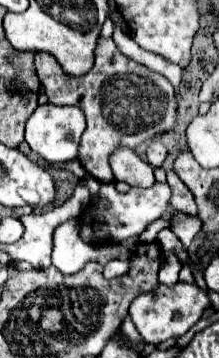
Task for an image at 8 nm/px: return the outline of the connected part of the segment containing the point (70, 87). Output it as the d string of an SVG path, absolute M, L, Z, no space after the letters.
M99 37L95 51L95 66L81 78L65 74L57 60L47 52L35 54L35 66L49 104L79 106L85 112L87 128L79 144L79 162L87 174L99 182L113 182L113 172L109 168L111 150L117 146L135 148L147 138L171 130L177 106L171 82L165 76L125 58L113 40Z

